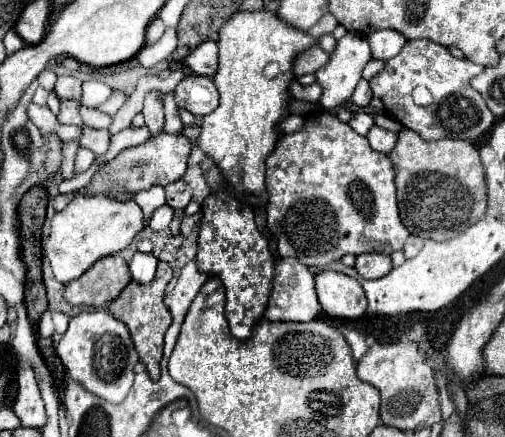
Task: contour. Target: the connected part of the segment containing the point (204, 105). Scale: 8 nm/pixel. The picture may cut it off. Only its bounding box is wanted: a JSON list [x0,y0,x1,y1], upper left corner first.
[176,74,218,118]

